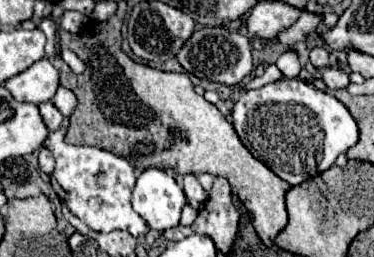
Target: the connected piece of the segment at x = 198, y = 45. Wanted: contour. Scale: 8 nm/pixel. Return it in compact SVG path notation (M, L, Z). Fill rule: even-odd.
M203 27L195 31L177 53L177 61L187 73L223 85L237 85L253 71L249 39L241 33L227 31L225 27Z

